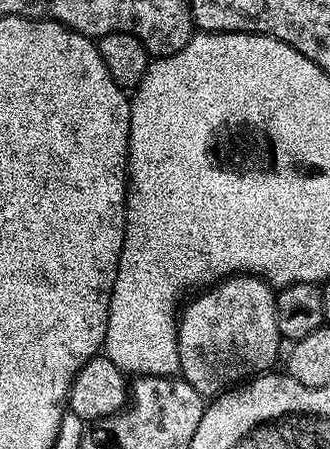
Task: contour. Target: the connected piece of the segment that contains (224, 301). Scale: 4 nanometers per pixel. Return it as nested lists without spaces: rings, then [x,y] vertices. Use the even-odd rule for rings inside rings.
[[[239,274],[222,279],[193,294],[183,304],[176,332],[182,378],[198,389],[200,395],[222,395],[233,385],[275,368],[272,366],[282,346],[276,316],[276,291],[254,275]]]

